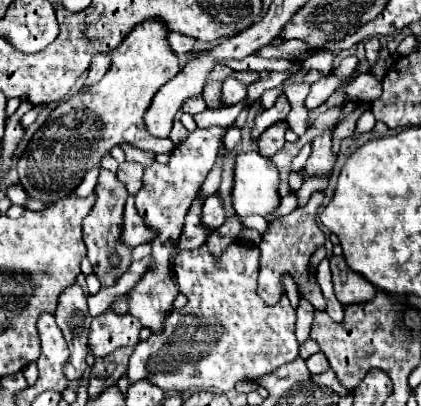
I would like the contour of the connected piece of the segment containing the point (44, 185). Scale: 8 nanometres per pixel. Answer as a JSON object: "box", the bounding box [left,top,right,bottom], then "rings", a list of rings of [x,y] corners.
{"box":[17,20,181,204],"rings":[[[161,20],[141,22],[123,38],[119,48],[111,52],[111,66],[99,84],[73,94],[51,112],[17,162],[21,186],[31,198],[53,204],[69,196],[83,180],[83,174],[97,166],[113,146],[123,142],[156,154],[173,151],[175,145],[169,138],[147,136],[143,128],[147,104],[151,104],[155,92],[181,70],[179,58],[171,50],[167,36],[169,30]]]}

